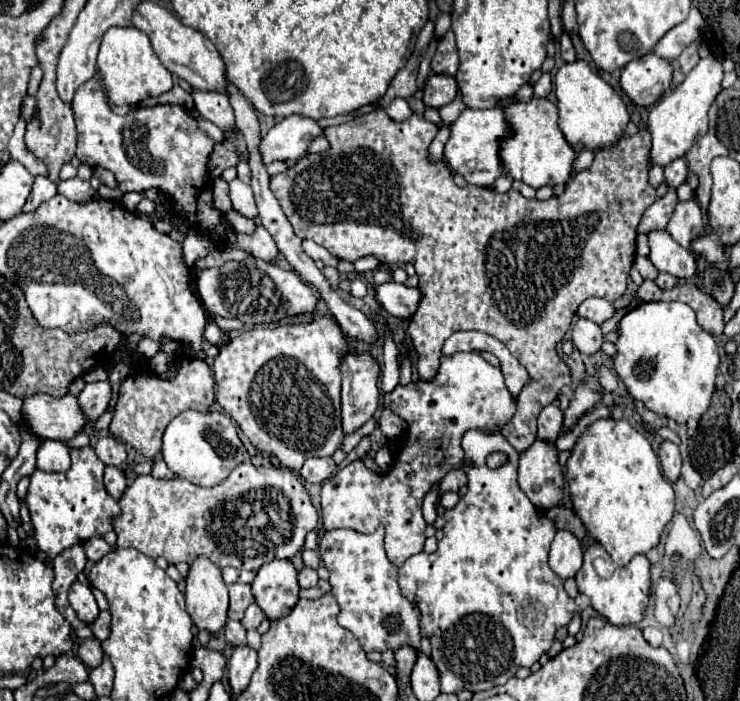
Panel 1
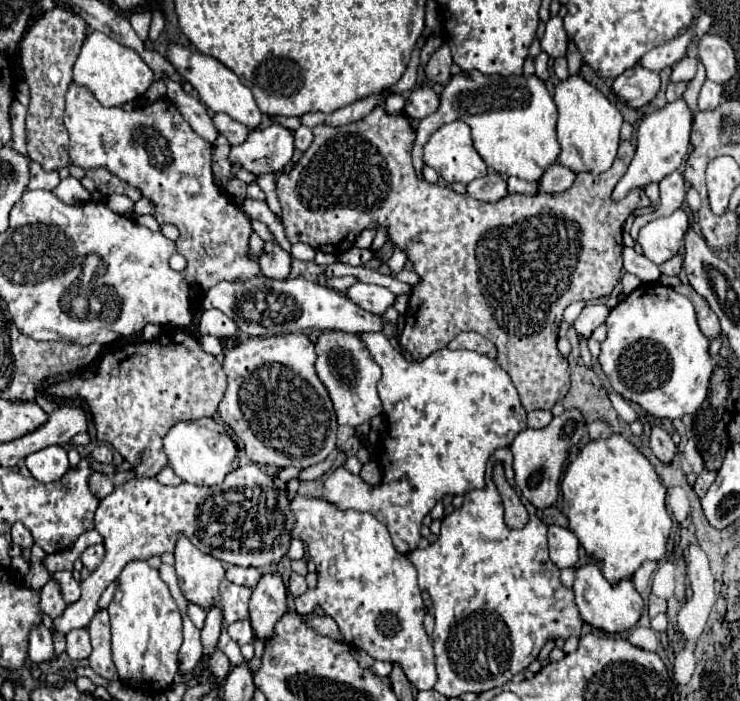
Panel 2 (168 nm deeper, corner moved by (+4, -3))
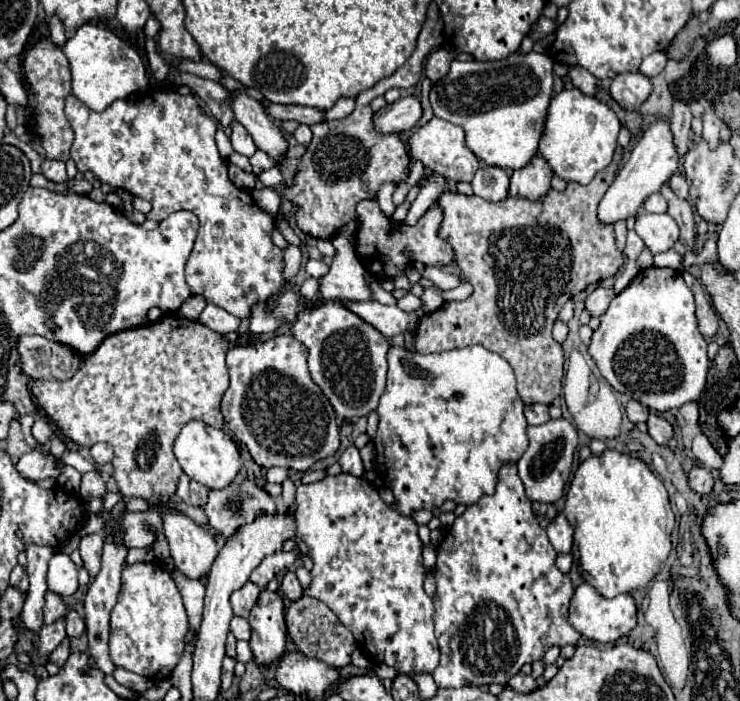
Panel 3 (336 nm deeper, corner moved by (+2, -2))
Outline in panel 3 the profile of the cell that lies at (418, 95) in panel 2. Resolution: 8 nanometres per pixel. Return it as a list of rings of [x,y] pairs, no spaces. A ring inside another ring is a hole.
[[[413,96],[399,98],[397,102],[387,104],[373,114],[375,132],[379,134],[409,132],[417,126],[419,118],[421,118],[421,104]]]

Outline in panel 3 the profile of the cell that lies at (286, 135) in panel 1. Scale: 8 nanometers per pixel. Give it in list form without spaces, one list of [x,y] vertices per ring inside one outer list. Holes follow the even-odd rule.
[[[257,150],[257,152],[249,158],[249,162],[251,162],[251,166],[253,166],[253,174],[255,174],[255,176],[259,176],[261,172],[277,166],[277,162],[271,160],[271,158],[267,158],[267,154],[263,154],[263,150]]]

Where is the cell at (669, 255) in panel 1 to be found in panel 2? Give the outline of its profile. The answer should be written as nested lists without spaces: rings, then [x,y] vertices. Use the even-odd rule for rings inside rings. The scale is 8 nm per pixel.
[[[677,209],[669,217],[661,217],[641,227],[637,243],[643,247],[643,255],[651,259],[655,265],[661,265],[671,257],[675,257],[683,245],[687,225],[689,219],[685,211]]]

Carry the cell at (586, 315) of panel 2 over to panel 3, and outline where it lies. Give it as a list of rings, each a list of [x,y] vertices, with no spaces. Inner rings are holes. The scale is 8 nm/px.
[[[597,286],[585,300],[585,308],[593,314],[593,316],[601,316],[607,312],[607,306],[609,302],[615,298],[615,292],[613,288],[603,288],[603,286]]]

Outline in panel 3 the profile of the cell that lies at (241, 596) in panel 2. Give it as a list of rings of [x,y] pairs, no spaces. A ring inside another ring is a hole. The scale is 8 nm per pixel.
[[[247,582],[243,588],[239,588],[237,592],[233,592],[231,596],[231,604],[233,604],[233,612],[235,616],[243,616],[247,618],[251,608],[255,606],[257,598],[259,598],[259,586],[255,586],[253,582]]]

